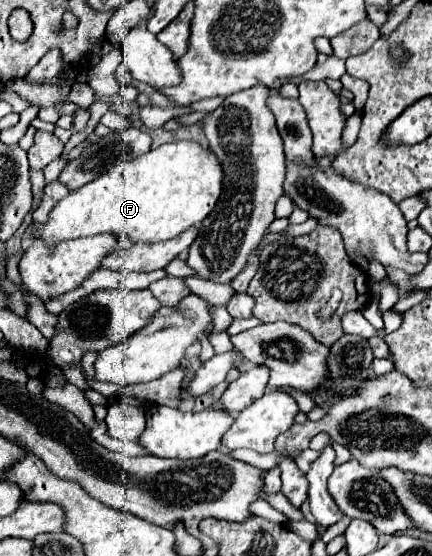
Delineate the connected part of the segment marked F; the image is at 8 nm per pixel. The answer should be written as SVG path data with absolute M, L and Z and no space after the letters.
M188 140L172 142L156 150L150 150L144 156L120 162L108 174L102 174L100 178L88 182L78 190L72 190L50 210L48 222L34 232L34 238L40 238L48 248L54 248L58 242L64 240L76 240L96 234L114 234L120 242L128 240L130 244L138 242L154 244L176 238L190 226L198 226L216 206L220 192L222 192L222 166L214 158L214 154L208 148L198 146L196 142Z

